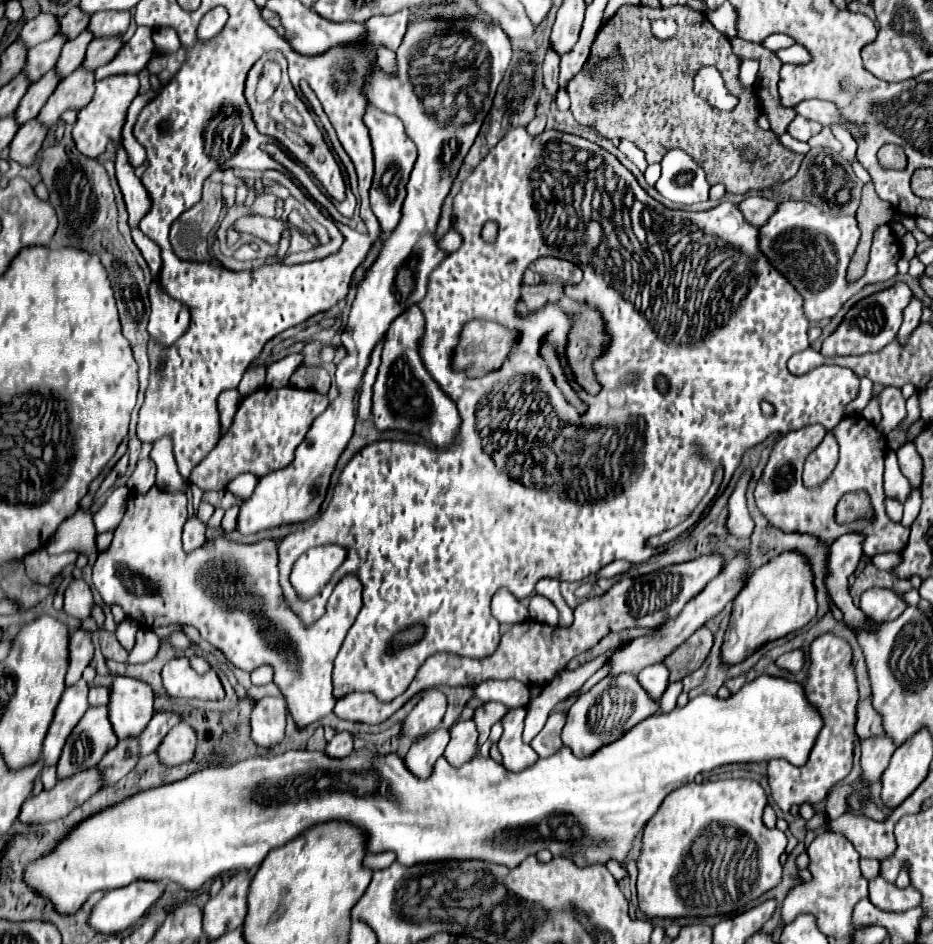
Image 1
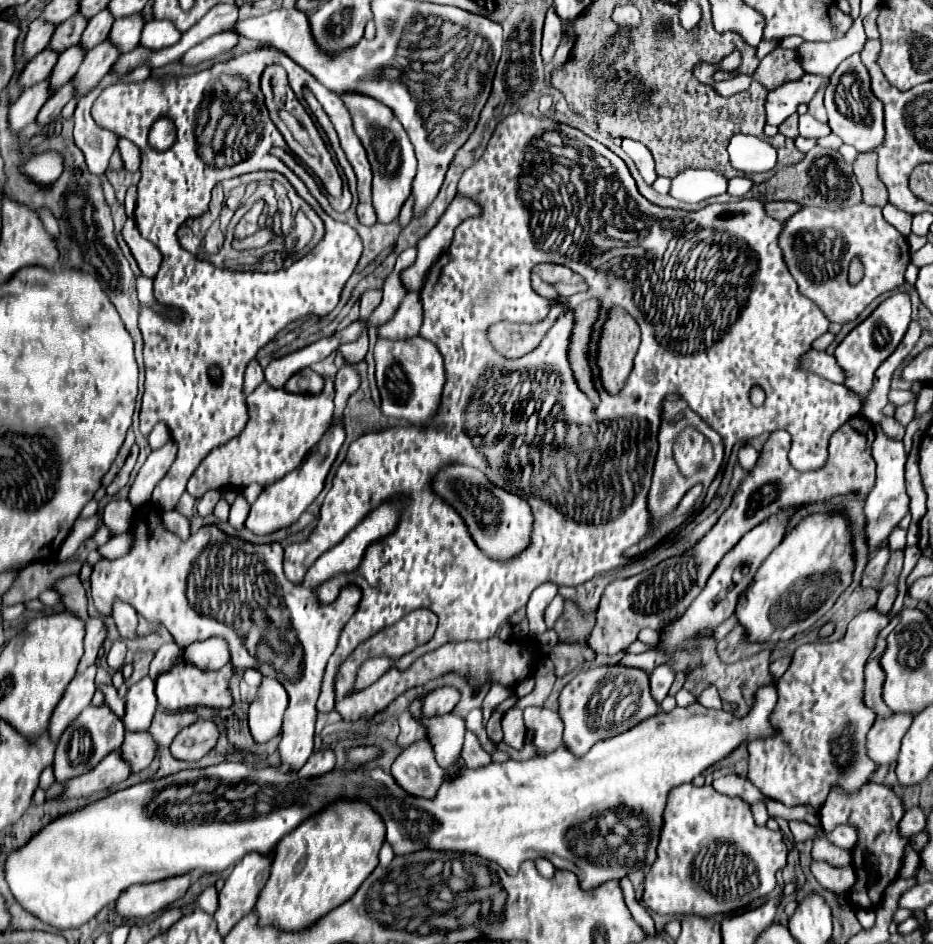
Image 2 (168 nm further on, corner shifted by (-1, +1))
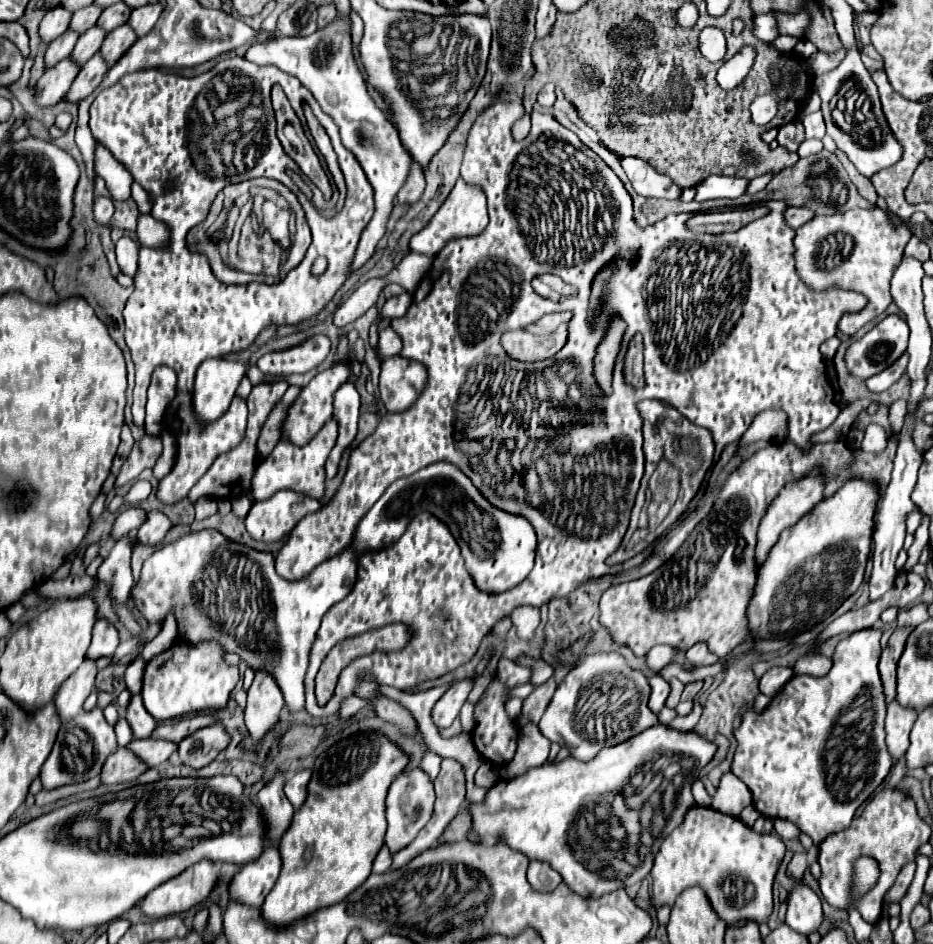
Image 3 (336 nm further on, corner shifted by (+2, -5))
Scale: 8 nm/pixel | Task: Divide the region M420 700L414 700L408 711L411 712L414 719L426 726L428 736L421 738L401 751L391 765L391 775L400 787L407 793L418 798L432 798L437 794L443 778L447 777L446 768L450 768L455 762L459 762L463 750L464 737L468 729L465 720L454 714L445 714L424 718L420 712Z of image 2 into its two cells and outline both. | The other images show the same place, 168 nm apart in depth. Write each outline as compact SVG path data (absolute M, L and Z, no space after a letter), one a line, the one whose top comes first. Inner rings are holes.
M414 700L408 711L414 719L426 726L428 738L433 745L434 758L443 769L450 768L455 762L459 762L463 750L464 737L468 729L465 720L454 714L445 714L424 718L420 712L420 700Z
M428 737L405 747L390 769L399 786L418 798L434 797L443 778L447 777L446 770L434 758L433 745Z

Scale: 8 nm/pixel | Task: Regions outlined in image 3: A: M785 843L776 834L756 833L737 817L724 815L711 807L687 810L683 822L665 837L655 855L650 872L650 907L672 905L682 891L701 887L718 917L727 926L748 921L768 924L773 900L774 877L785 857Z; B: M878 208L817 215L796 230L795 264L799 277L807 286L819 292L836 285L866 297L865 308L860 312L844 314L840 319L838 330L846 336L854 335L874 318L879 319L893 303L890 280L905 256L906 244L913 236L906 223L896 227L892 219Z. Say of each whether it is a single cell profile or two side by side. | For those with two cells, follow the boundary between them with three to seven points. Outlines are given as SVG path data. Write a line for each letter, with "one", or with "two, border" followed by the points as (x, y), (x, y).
A: one
B: one

